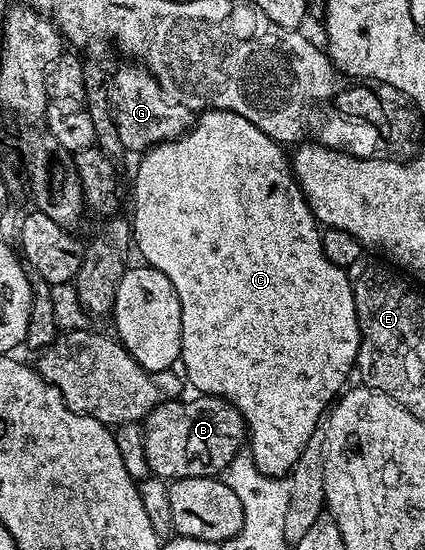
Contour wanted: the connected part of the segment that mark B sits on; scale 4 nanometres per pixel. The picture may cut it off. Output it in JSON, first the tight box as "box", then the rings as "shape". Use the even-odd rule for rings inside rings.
{"box":[144,396,247,480],"shape":[[[209,396],[195,399],[195,402],[161,401],[144,419],[144,454],[153,477],[173,480],[221,475],[247,445],[246,421],[231,402]]]}

